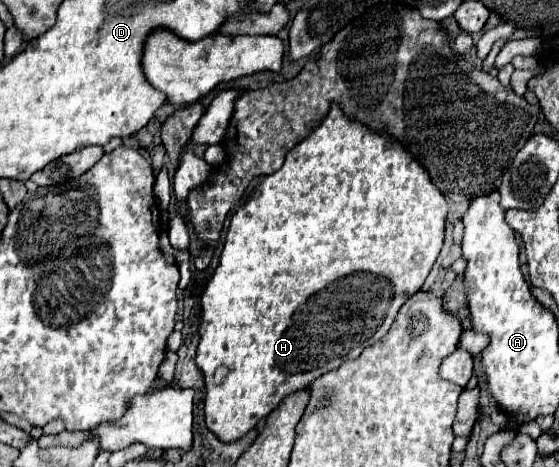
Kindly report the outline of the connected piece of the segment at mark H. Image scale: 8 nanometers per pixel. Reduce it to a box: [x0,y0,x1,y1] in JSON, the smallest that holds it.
[195,103,447,443]

